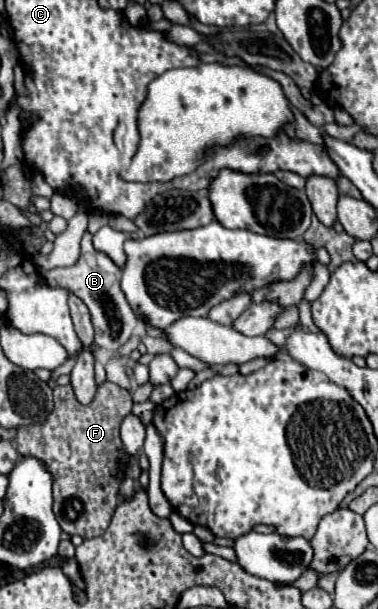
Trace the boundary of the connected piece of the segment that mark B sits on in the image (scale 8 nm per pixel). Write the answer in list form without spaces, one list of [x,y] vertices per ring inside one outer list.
[[[88,231],[82,237],[82,255],[76,265],[42,273],[42,279],[48,285],[64,287],[64,289],[76,293],[88,305],[92,323],[94,323],[94,331],[96,331],[94,345],[100,349],[108,349],[108,351],[118,351],[130,339],[134,327],[138,325],[138,319],[120,289],[120,273],[122,271],[110,261],[110,257],[106,257],[104,253],[98,253],[92,247],[92,235]]]

